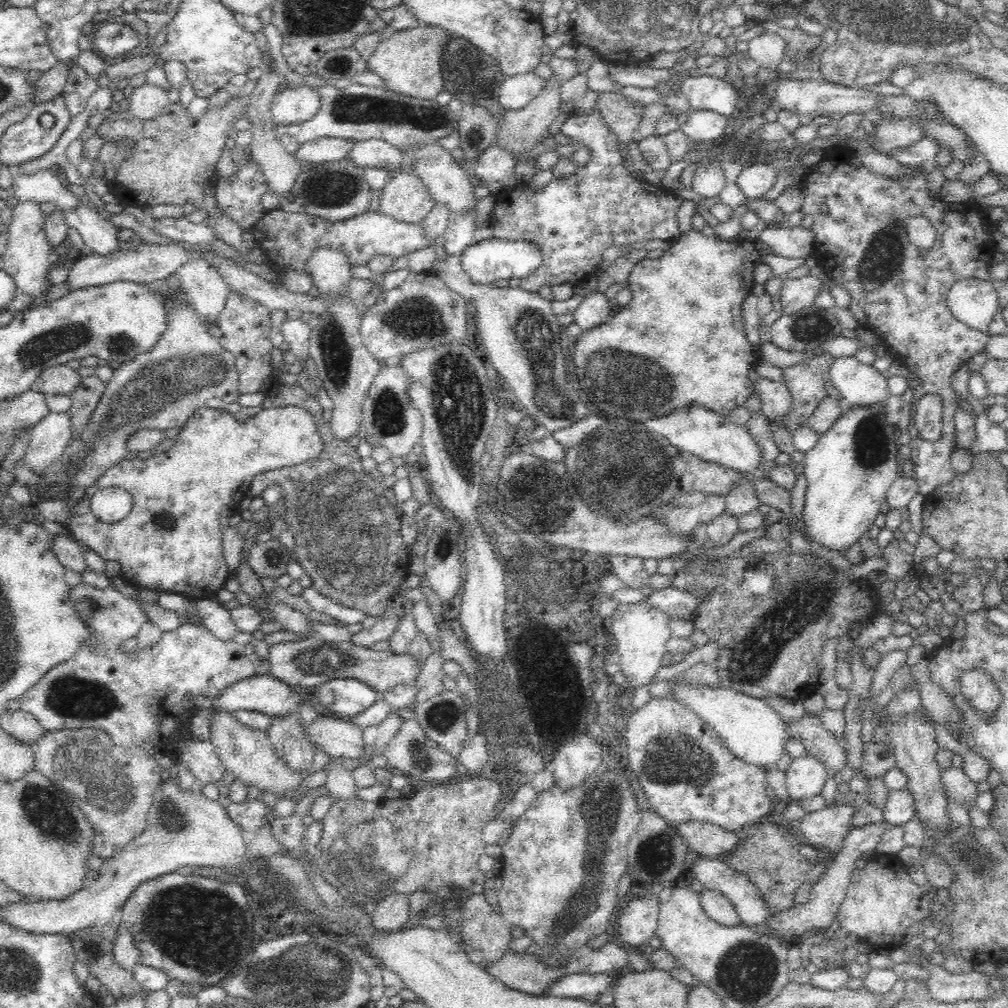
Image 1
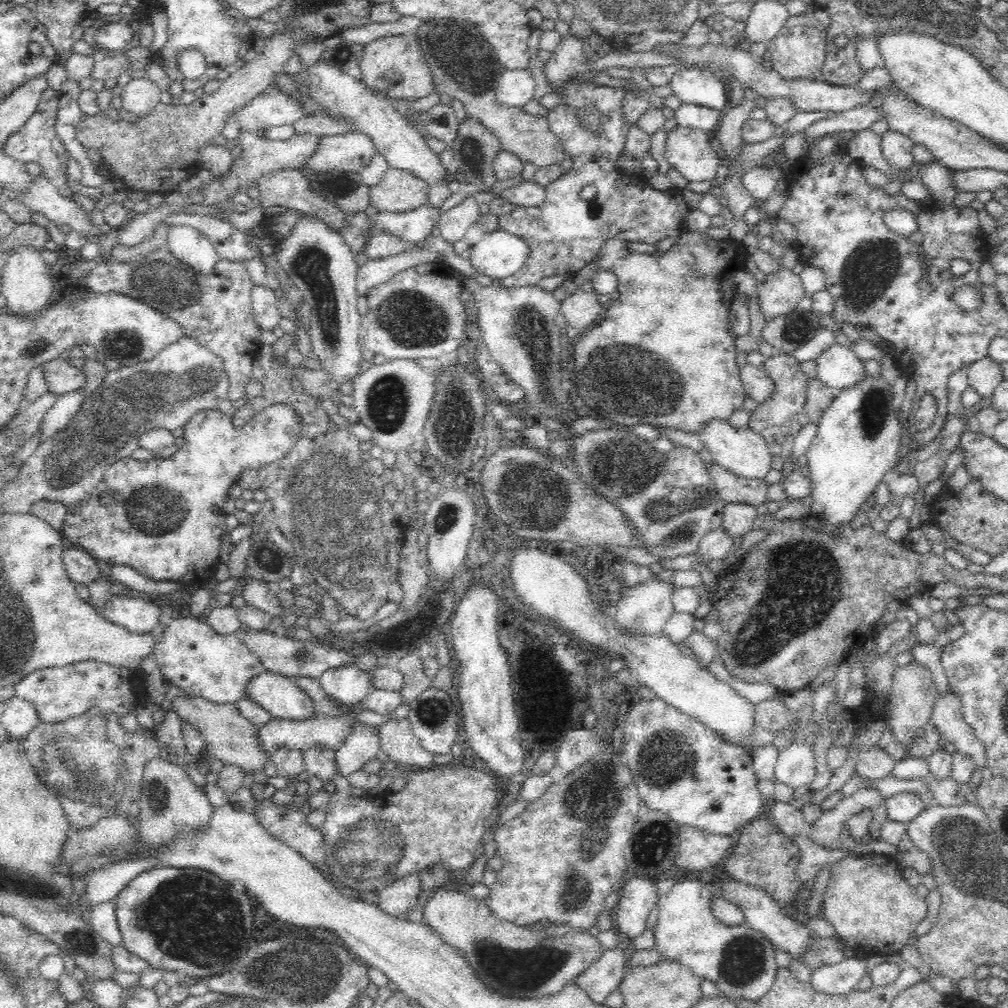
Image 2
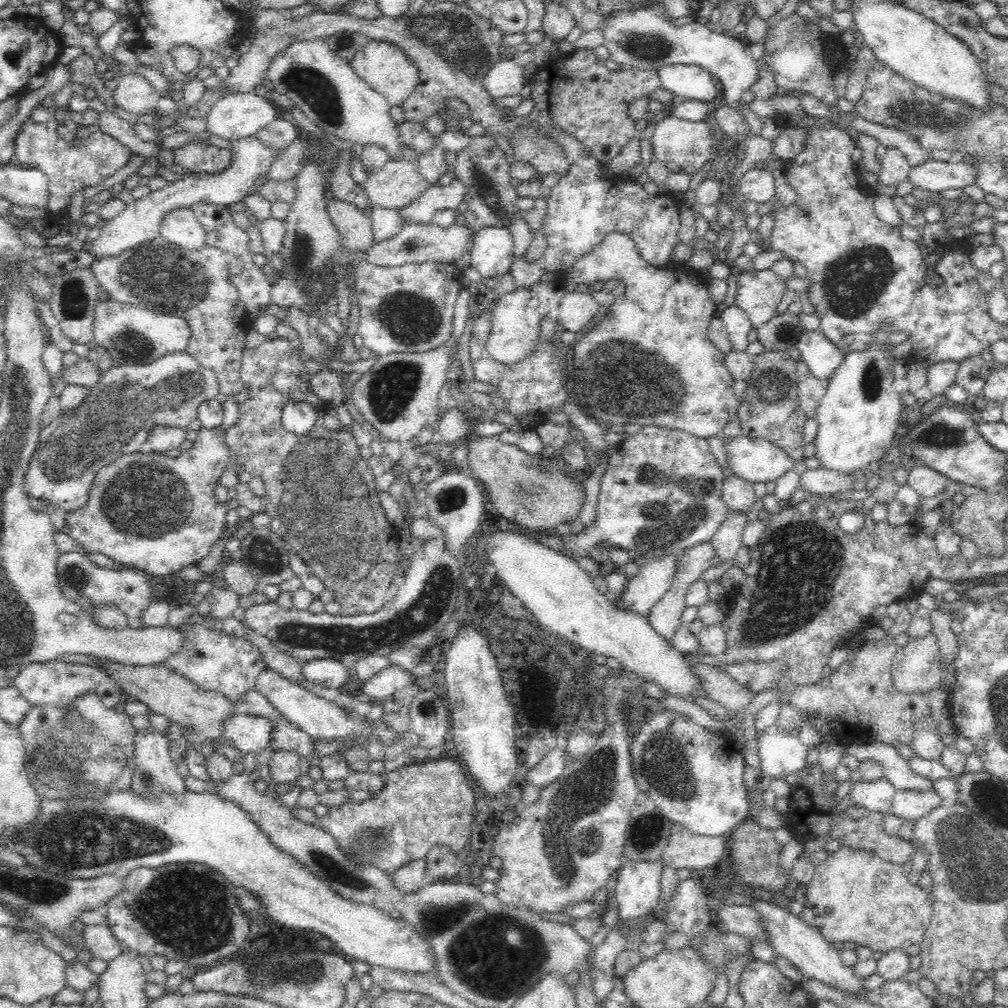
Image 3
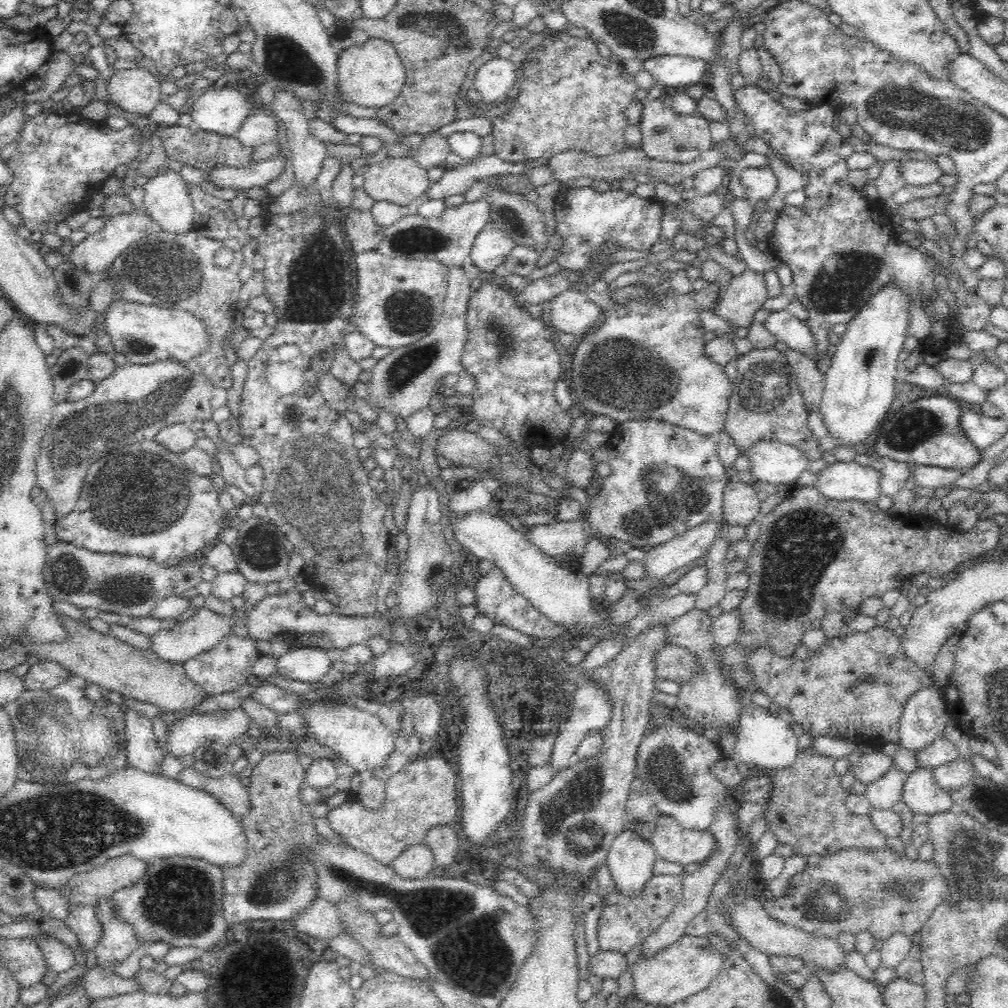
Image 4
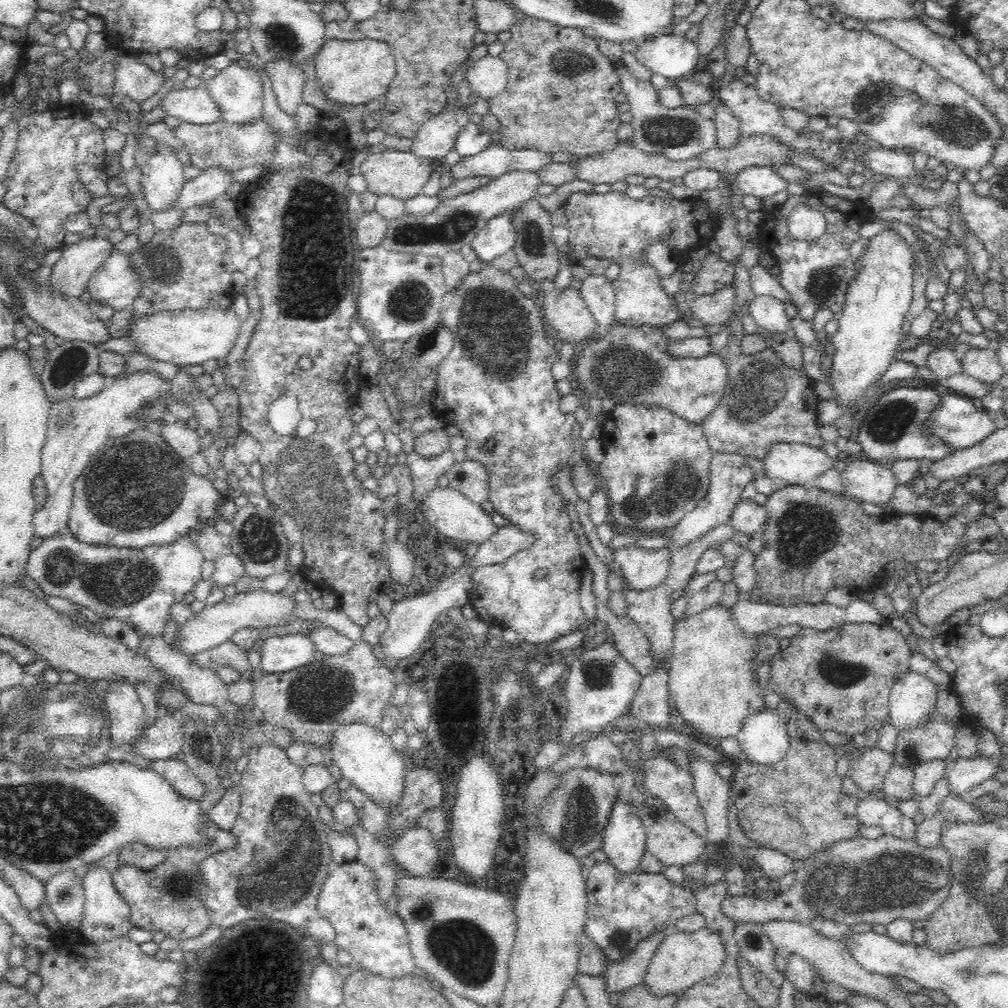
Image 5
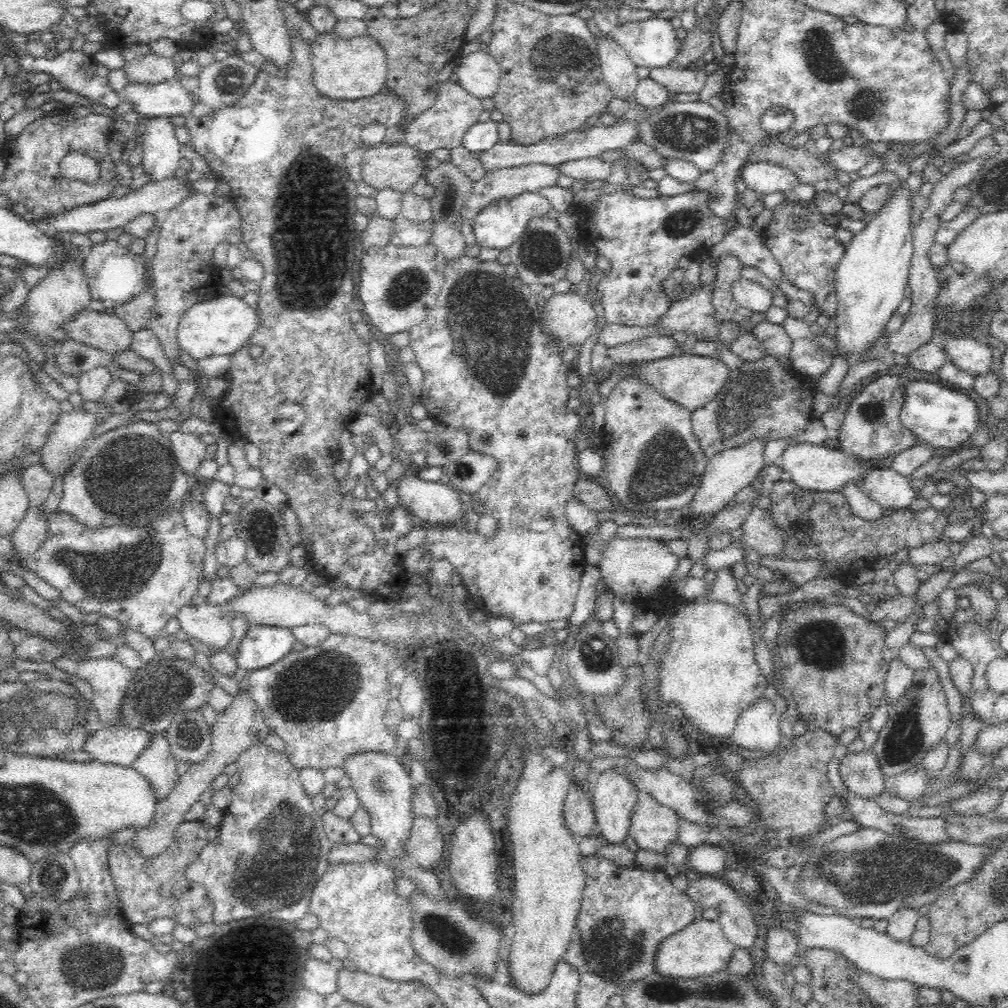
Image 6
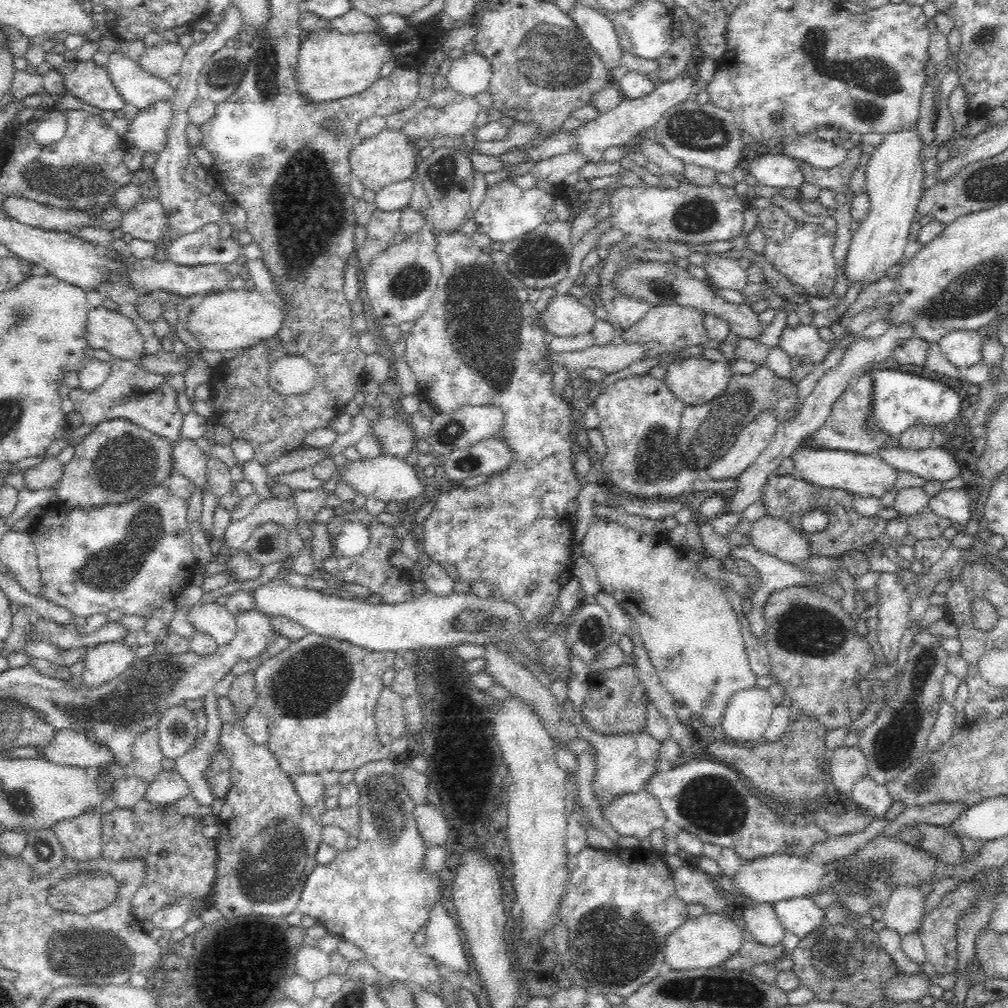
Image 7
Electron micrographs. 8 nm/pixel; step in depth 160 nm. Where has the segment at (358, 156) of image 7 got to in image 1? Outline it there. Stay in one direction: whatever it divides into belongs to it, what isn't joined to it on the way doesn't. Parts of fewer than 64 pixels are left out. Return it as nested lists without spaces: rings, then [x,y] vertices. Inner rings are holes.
[[[409,170],[393,173],[381,189],[378,210],[400,222],[422,222],[435,203],[429,190]]]

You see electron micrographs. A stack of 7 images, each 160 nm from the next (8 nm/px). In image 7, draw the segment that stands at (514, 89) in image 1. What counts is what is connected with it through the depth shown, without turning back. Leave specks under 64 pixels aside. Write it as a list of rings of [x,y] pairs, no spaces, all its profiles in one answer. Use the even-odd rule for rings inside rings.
[[[464,52],[453,61],[446,74],[446,81],[456,93],[476,98],[488,90],[492,69],[484,57],[476,52]]]

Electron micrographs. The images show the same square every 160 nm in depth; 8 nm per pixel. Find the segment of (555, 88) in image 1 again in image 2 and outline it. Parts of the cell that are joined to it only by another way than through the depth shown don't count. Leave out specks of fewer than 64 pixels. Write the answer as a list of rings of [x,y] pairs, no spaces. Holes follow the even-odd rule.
[[[562,34],[560,44],[552,50],[551,57],[543,66],[550,86],[558,86],[564,80],[574,80],[579,72],[588,70],[583,46],[576,34]]]

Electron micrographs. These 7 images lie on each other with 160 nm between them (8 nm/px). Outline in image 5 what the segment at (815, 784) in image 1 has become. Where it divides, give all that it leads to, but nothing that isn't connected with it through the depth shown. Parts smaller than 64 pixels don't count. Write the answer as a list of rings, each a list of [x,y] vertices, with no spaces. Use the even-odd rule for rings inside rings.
[[[767,707],[748,716],[736,736],[745,760],[764,765],[779,761],[790,745],[786,722],[774,709]]]

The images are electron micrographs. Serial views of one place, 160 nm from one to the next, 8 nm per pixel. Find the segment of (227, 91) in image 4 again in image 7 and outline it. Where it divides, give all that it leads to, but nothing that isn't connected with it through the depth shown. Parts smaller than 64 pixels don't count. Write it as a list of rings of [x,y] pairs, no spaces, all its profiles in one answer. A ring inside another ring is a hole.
[[[119,50],[110,53],[105,70],[125,104],[140,110],[156,100],[174,100],[176,90],[168,82],[148,75],[138,61],[131,60]]]

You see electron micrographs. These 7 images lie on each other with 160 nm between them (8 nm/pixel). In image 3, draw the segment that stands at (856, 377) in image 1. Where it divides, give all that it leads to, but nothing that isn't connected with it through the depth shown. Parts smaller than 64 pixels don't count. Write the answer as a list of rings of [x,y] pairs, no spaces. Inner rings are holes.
[[[810,329],[800,331],[795,347],[812,374],[826,381],[832,376],[833,370],[839,367],[844,354],[842,347],[830,342],[821,331]]]

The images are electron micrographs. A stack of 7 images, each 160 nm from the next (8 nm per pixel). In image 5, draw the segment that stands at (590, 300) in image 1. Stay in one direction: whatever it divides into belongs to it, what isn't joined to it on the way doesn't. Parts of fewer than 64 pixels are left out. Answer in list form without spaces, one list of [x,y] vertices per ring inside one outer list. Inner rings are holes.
[[[566,287],[561,290],[549,288],[548,295],[544,299],[542,313],[544,323],[551,333],[555,335],[559,343],[570,342],[570,344],[576,344],[576,342],[582,342],[582,340],[593,338],[597,335],[595,332],[597,324],[594,317],[591,315],[589,308],[586,307],[580,292],[572,287]]]

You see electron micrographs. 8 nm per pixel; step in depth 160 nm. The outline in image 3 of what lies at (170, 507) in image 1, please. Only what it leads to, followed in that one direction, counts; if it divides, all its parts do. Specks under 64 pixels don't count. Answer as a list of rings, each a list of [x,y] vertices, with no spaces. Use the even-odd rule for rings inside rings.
[[[223,426],[210,430],[198,430],[195,443],[183,448],[176,458],[157,452],[133,452],[124,454],[96,472],[90,488],[88,502],[83,508],[66,514],[63,533],[76,540],[82,551],[103,554],[126,566],[135,566],[152,577],[168,577],[184,568],[200,563],[212,550],[212,546],[227,530],[226,505],[216,500],[214,490],[219,484],[230,448],[225,443]]]

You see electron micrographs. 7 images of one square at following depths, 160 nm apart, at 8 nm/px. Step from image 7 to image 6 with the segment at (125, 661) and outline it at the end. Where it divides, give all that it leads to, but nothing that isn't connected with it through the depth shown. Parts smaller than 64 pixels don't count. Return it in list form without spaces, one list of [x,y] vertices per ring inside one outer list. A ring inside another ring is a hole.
[[[68,655],[51,661],[55,668],[66,671],[73,677],[86,680],[93,688],[91,707],[96,708],[100,723],[111,721],[113,710],[120,704],[121,696],[133,677],[116,655],[106,655],[92,660],[74,662]]]

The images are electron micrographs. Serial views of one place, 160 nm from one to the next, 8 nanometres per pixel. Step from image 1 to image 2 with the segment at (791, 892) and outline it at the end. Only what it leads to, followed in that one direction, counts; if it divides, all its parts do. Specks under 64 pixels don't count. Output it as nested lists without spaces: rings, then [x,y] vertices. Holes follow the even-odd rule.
[[[763,815],[740,829],[738,842],[734,842],[732,851],[724,860],[726,874],[728,874],[726,878],[761,888],[776,902],[792,902],[802,886],[801,882],[797,880],[795,871],[798,857],[798,847]]]

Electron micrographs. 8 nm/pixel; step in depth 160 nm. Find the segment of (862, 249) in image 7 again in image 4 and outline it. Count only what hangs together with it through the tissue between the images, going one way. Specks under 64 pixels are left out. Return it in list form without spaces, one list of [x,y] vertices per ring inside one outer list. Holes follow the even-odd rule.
[[[888,281],[870,293],[870,298],[846,323],[844,334],[834,337],[836,352],[824,373],[820,415],[838,446],[851,448],[866,442],[876,434],[885,419],[885,412],[892,406],[896,395],[896,358],[908,335],[911,307],[911,298],[902,285]]]

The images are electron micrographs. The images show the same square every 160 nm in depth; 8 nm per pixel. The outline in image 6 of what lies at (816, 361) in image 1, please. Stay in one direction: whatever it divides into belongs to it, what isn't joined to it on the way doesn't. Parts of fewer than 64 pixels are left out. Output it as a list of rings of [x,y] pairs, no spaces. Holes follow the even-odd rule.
[[[766,355],[756,362],[745,361],[740,368],[729,372],[728,380],[714,400],[708,401],[702,408],[691,412],[691,429],[697,446],[705,458],[711,459],[715,454],[744,444],[754,435],[764,437],[764,441],[796,437],[806,430],[806,424],[813,418],[810,404],[816,392],[806,375],[802,375],[790,366],[783,366],[779,359]]]

